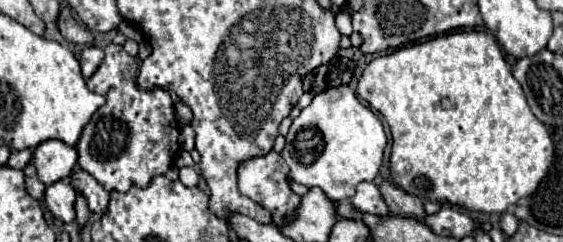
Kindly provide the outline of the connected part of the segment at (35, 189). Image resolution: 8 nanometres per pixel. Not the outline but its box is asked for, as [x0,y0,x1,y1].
[24,164,46,200]

